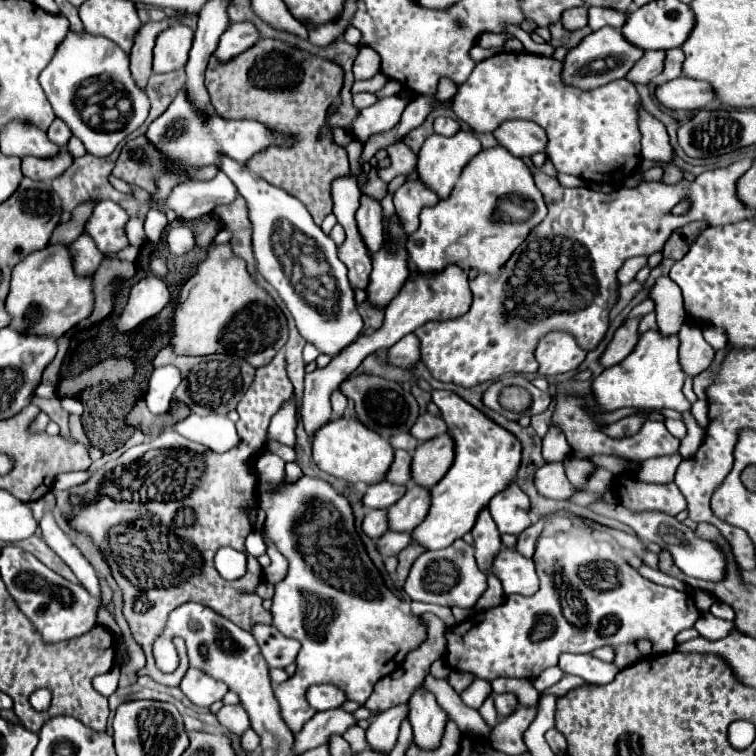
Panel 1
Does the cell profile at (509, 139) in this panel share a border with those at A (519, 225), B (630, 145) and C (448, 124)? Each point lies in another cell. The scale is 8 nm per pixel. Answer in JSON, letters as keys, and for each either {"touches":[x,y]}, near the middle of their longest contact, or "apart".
{"A":{"touches":[509,151]},"B":{"touches":[532,121]},"C":"apart"}

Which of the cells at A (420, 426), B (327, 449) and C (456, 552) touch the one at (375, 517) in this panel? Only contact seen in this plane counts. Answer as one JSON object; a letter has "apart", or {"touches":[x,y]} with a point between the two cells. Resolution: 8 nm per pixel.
{"A":"apart","B":"apart","C":"apart"}

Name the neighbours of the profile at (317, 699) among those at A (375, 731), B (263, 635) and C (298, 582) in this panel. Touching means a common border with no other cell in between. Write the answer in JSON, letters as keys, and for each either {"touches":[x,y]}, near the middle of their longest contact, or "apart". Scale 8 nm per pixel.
{"A":"apart","B":"apart","C":{"touches":[323,683]}}

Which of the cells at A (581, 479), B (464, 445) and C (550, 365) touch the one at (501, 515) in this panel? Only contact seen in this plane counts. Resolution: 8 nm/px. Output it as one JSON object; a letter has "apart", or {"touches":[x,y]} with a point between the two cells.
{"A":"apart","B":{"touches":[498,493]},"C":"apart"}

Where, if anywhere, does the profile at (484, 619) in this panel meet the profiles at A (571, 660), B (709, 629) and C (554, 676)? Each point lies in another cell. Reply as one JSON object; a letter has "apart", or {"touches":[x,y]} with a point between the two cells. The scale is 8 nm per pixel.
{"A":{"touches":[572,653]},"B":{"touches":[696,620]},"C":{"touches":[543,671]}}

